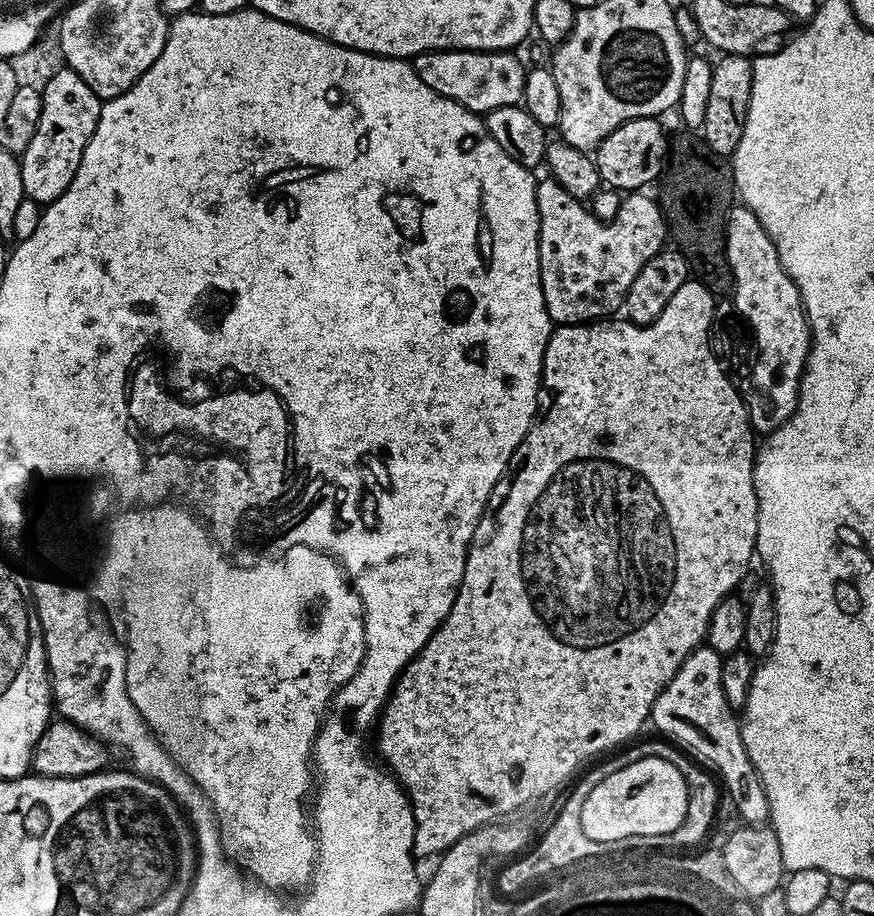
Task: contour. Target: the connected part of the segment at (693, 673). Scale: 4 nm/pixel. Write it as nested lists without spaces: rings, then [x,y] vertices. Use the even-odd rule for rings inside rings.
[[[701,646],[694,649],[686,662],[678,666],[674,678],[670,678],[666,687],[657,694],[650,724],[662,735],[685,744],[693,757],[701,756],[706,763],[712,764],[713,770],[724,779],[722,788],[736,807],[735,815],[744,824],[760,826],[769,819],[766,790],[758,770],[746,754],[737,713],[726,702],[722,690],[722,666],[723,659],[712,648]]]

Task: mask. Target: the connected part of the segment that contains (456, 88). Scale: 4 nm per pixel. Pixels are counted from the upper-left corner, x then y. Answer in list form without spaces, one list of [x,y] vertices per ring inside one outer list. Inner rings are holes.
[[[449,50],[446,52],[419,52],[411,61],[412,69],[438,95],[458,102],[463,108],[477,114],[487,114],[498,106],[520,104],[524,94],[525,65],[520,65],[517,53],[471,52],[470,50]]]

